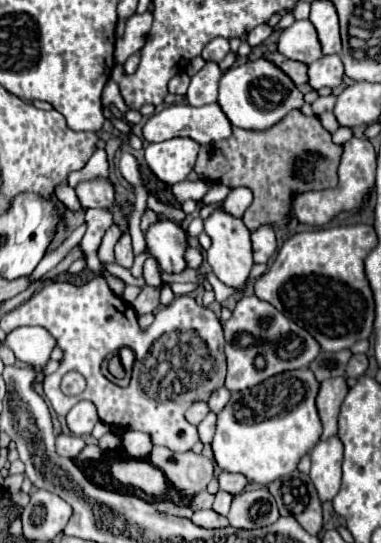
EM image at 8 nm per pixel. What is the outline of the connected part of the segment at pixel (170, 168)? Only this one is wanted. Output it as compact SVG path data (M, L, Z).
M170 138L164 142L152 142L144 150L150 170L162 182L176 184L186 180L192 172L200 144L192 138Z

